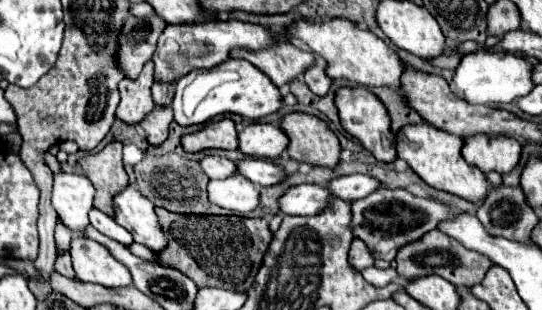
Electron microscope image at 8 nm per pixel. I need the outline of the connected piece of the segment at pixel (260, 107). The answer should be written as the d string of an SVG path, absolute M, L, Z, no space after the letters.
M230 58L230 60L226 60L222 64L222 70L236 70L240 74L240 80L228 82L226 98L220 98L220 104L216 104L216 106L210 104L210 110L200 110L200 112L196 110L196 114L192 114L192 116L182 114L182 90L192 82L192 72L188 72L182 78L176 80L176 94L174 94L174 100L172 100L172 110L174 110L174 120L180 126L200 124L200 122L210 120L212 116L218 116L218 114L242 114L246 118L262 118L262 116L268 116L268 114L276 112L282 106L282 92L264 74L260 74L260 70L256 70L250 62L246 62L246 60L232 60Z

